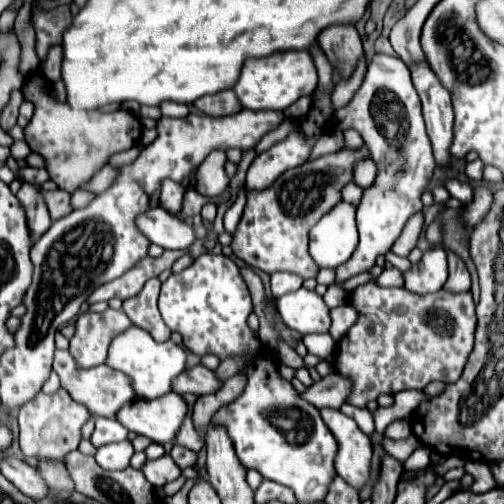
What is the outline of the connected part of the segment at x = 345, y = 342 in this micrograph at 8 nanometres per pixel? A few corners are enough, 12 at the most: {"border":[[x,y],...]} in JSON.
{"border":[[358,286],[350,404],[460,378],[472,292]]}

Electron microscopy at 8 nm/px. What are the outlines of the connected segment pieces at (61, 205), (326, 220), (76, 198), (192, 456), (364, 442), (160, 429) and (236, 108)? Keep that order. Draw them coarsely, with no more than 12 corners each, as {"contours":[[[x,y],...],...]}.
{"contours":[[[58,188],[42,192],[52,220],[72,212],[70,194]],[[344,200],[310,230],[310,256],[338,268],[356,244],[356,206]],[[76,190],[72,194],[72,206],[84,208],[94,200],[94,192]],[[174,446],[170,456],[184,470],[196,466],[198,452]],[[334,408],[320,416],[338,442],[336,474],[360,490],[372,446],[352,418]],[[180,394],[134,400],[116,420],[158,444],[176,438],[186,416]],[[232,90],[202,96],[194,106],[214,118],[242,110]]]}

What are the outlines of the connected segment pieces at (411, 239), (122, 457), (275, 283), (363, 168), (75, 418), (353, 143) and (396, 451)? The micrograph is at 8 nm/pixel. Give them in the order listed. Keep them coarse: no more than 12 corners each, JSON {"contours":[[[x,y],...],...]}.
{"contours":[[[418,212],[406,222],[391,250],[407,258],[424,226]],[[132,442],[100,446],[96,462],[106,470],[122,470],[134,454]],[[292,272],[272,274],[274,298],[298,290],[302,278]],[[370,160],[354,164],[354,184],[368,188],[376,178],[376,164]],[[64,388],[18,410],[24,456],[62,460],[78,448],[86,406]],[[344,130],[344,148],[358,150],[364,140],[356,130]],[[412,436],[406,440],[383,440],[383,448],[404,462],[422,444]]]}

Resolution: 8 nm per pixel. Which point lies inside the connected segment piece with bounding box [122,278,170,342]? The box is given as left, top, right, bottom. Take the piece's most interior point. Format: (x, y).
(142, 309)

